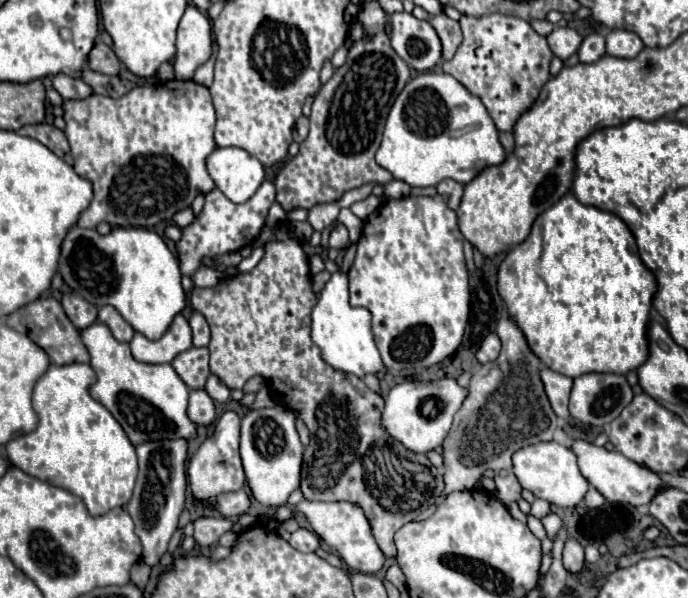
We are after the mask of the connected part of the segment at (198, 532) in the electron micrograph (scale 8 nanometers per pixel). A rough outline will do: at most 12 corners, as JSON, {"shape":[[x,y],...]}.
{"shape":[[220,516],[194,520],[194,538],[210,548],[234,522]]}

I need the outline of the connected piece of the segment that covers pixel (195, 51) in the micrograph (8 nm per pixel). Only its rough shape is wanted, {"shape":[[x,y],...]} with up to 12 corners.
{"shape":[[188,4],[178,24],[176,80],[212,54],[210,20]]}

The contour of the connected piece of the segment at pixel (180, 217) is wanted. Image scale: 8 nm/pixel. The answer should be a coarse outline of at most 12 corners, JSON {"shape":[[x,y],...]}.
{"shape":[[192,208],[176,212],[172,220],[184,228],[194,220]]}

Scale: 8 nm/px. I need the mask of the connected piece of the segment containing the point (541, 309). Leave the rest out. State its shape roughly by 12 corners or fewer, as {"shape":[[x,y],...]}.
{"shape":[[562,196],[500,262],[570,378],[648,358],[656,280],[612,212]]}

